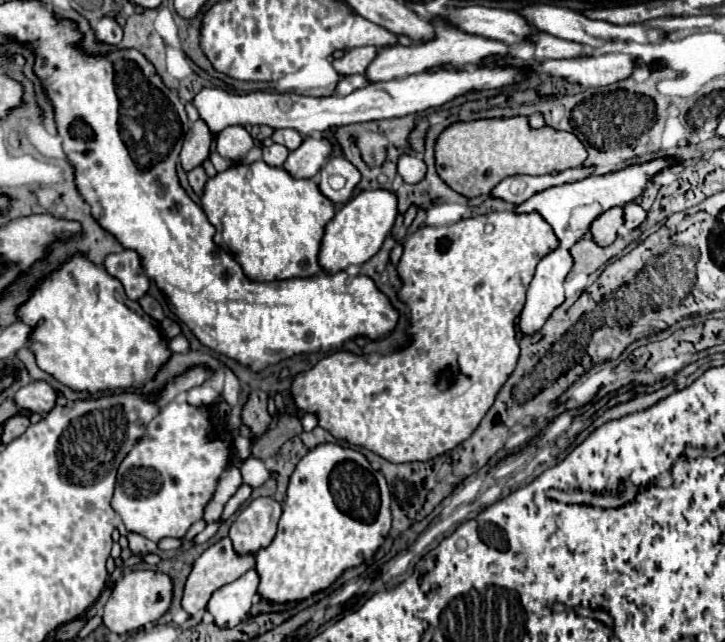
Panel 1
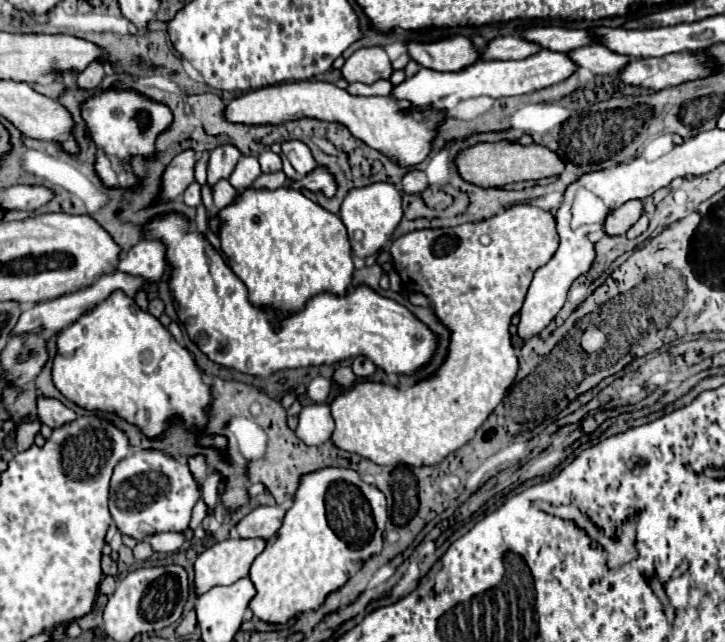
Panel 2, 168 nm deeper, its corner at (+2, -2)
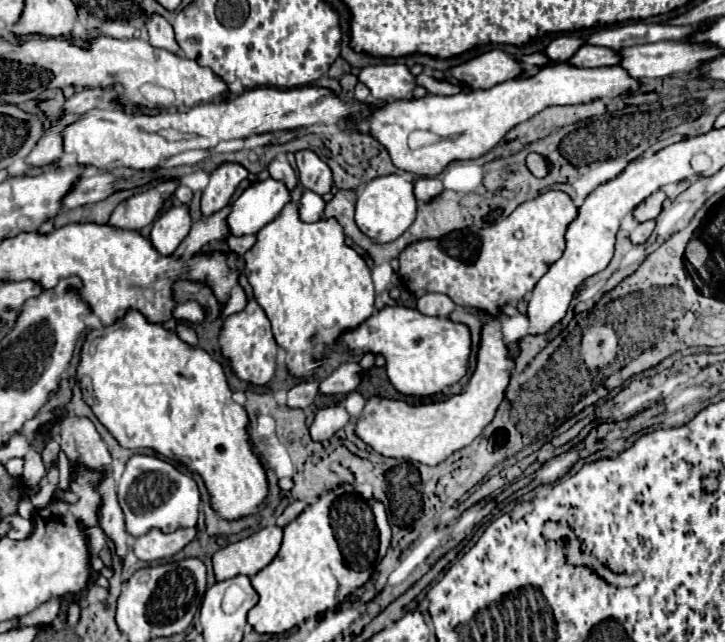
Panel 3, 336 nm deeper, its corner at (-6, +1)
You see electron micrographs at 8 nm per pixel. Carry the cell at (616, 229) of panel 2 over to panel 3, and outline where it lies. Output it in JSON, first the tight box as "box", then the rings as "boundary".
{"box":[634,191,666,221],"boundary":[[[656,191],[652,193],[648,199],[644,199],[636,209],[634,209],[634,219],[636,221],[648,221],[648,219],[656,219],[662,211],[662,203],[666,201],[666,193],[664,191]]]}

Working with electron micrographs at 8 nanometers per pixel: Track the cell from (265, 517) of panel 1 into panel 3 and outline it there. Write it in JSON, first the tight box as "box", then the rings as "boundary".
{"box":[276,501,308,527],"boundary":[[[292,501],[292,503],[284,509],[284,513],[278,517],[276,523],[278,523],[280,527],[286,527],[288,523],[292,523],[292,521],[306,509],[306,505],[308,505],[306,501]]]}

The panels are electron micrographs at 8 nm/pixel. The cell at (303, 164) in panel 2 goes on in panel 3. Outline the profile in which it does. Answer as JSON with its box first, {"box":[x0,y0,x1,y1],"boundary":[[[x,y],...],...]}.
{"box":[296,151,332,195],"boundary":[[[298,151],[296,153],[296,169],[304,189],[310,189],[318,195],[326,195],[332,191],[332,171],[330,167],[318,159],[312,151]]]}

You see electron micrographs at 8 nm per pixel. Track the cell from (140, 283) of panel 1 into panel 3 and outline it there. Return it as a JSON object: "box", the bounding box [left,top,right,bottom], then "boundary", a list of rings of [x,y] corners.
{"box":[150,203,192,255],"boundary":[[[182,203],[182,205],[172,205],[168,211],[164,211],[156,221],[154,221],[154,229],[150,233],[154,247],[164,253],[170,255],[178,249],[178,245],[184,241],[184,237],[188,235],[192,227],[192,219],[190,219],[190,205]]]}

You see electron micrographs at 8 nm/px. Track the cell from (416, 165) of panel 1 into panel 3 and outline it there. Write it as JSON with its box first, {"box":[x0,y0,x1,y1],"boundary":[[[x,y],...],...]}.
{"box":[414,177,444,201],"boundary":[[[418,177],[414,181],[414,193],[418,201],[432,201],[434,197],[438,197],[444,191],[444,185],[438,177]]]}

